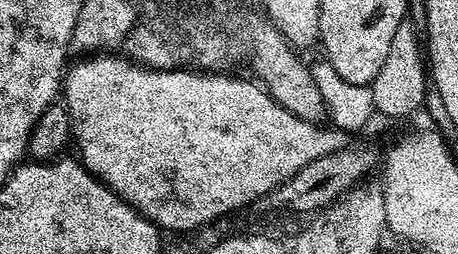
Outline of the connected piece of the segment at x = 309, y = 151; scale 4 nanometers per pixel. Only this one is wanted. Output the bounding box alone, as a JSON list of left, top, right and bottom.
[62,56,350,232]

